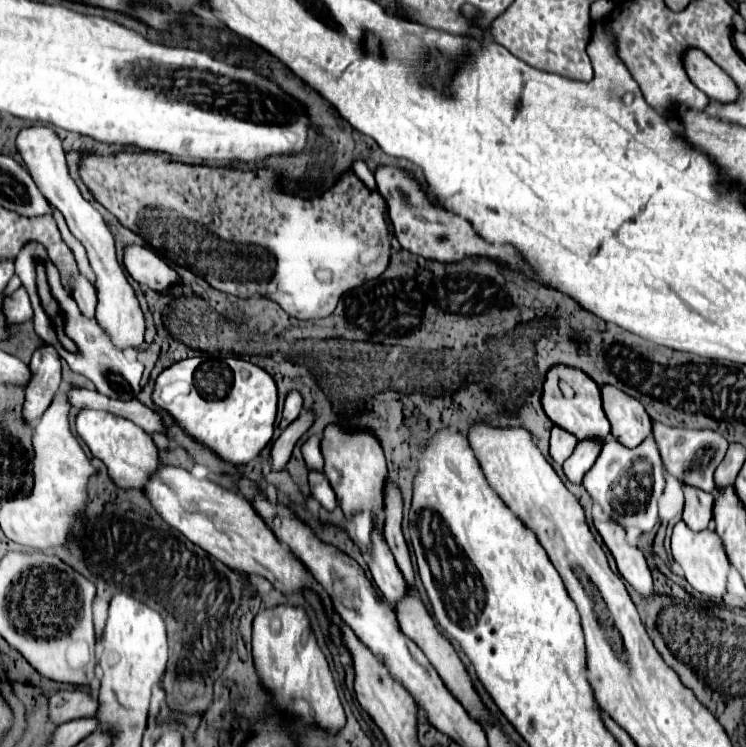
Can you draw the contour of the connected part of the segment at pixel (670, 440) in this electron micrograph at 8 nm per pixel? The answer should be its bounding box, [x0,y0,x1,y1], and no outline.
[652,421,728,491]

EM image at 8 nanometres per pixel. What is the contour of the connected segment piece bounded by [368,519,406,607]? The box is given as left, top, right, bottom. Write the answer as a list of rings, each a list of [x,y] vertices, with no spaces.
[[[376,519],[372,523],[372,549],[370,549],[370,561],[368,561],[370,573],[386,601],[394,607],[396,601],[406,593],[406,581],[396,567],[392,553],[382,537],[380,525],[376,525]]]

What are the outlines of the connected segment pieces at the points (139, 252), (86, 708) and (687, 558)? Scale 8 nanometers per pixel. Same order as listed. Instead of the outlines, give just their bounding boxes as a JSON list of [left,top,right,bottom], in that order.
[[124,245,180,293],[48,689,98,725],[672,521,730,597]]

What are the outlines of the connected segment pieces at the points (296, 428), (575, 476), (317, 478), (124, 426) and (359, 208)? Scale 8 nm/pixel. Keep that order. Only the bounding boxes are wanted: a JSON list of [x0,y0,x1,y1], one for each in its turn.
[[272,409,316,471],[564,441,602,483],[310,469,338,511],[76,409,162,491],[78,151,390,319]]

